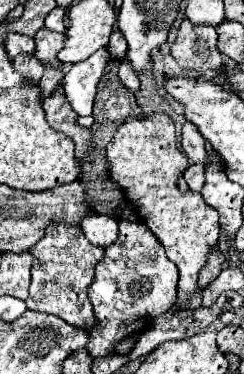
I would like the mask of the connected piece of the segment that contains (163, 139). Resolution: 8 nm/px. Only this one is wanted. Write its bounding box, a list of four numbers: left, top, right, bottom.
[106,114,218,304]

